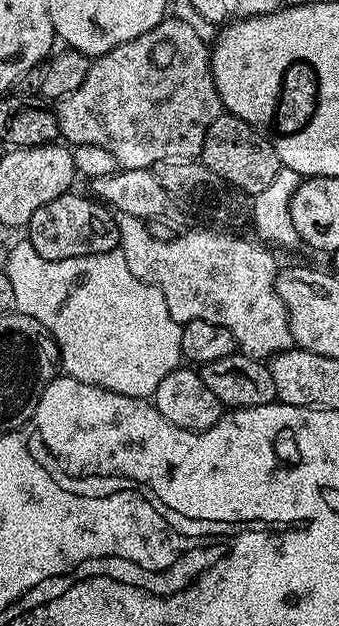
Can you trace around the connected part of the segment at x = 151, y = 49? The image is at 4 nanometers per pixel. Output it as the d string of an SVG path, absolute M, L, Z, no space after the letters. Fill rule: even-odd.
M175 16L166 17L165 21L159 23L155 28L143 32L143 36L139 36L111 52L94 57L90 61L89 71L86 79L83 80L83 84L79 84L79 88L75 88L75 92L71 92L71 96L60 99L56 103L55 113L60 137L70 147L94 145L95 148L106 149L107 152L111 152L111 156L115 156L118 167L122 170L152 170L153 166L160 162L163 164L179 164L180 162L198 161L203 148L203 140L207 136L207 128L211 128L213 121L223 113L221 97L215 88L213 69L209 63L210 57L210 47L199 36L195 36L195 32L189 24L183 24Z

